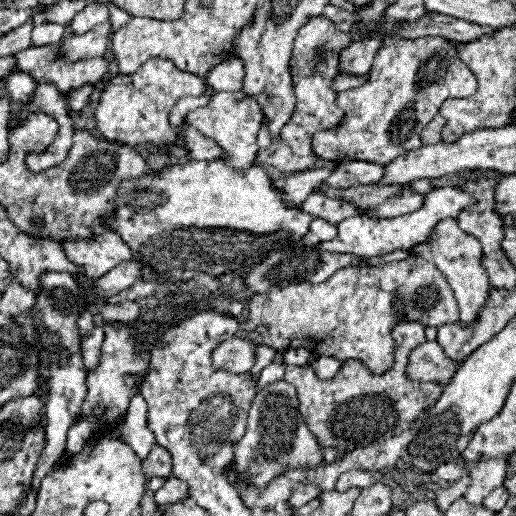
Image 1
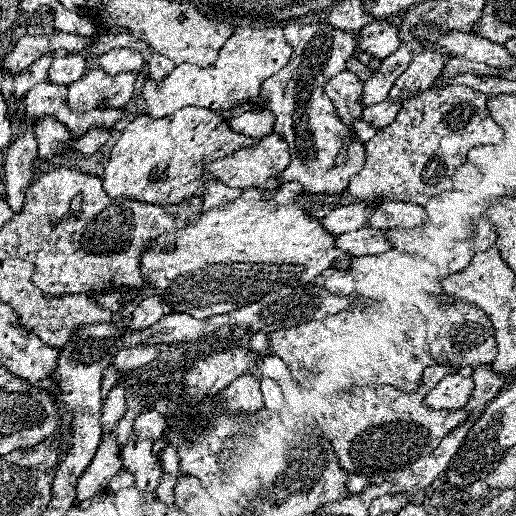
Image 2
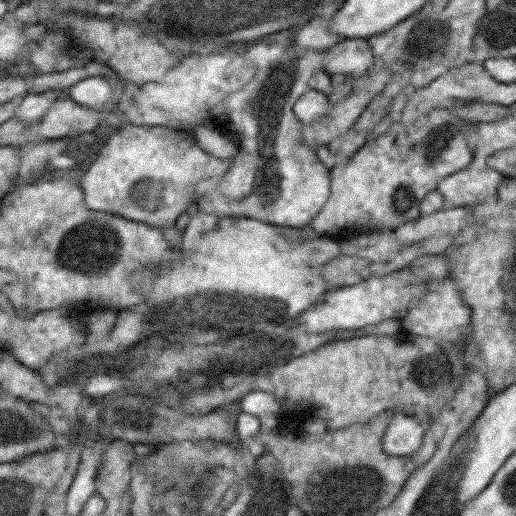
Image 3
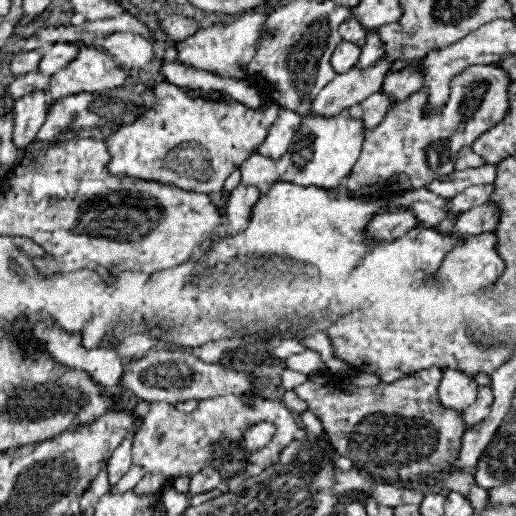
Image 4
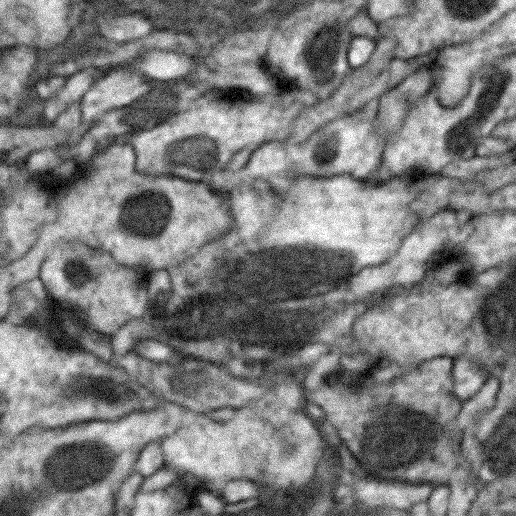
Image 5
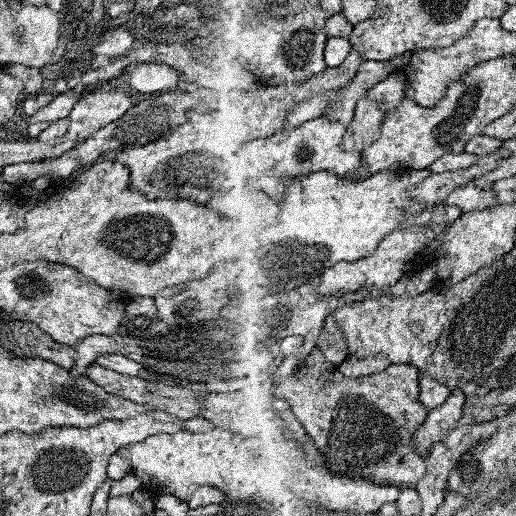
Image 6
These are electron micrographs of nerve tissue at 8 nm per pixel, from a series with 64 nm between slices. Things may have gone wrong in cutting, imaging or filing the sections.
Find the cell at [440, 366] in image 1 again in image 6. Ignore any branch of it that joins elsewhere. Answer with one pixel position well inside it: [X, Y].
[432, 394]

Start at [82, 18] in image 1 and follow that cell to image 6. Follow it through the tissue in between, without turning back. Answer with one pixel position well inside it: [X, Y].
[148, 79]

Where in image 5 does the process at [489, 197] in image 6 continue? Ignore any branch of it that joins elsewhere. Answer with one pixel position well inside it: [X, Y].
[469, 197]

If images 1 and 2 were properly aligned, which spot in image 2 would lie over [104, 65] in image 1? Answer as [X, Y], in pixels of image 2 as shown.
[128, 111]

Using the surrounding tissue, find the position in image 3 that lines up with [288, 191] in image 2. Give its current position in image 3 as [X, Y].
[255, 222]

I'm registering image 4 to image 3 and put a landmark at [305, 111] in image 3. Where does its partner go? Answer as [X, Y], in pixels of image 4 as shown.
[341, 64]

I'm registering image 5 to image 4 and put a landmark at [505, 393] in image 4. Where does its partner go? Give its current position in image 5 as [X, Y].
[513, 380]

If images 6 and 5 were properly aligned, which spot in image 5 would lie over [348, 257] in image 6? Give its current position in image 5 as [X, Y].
[374, 262]

